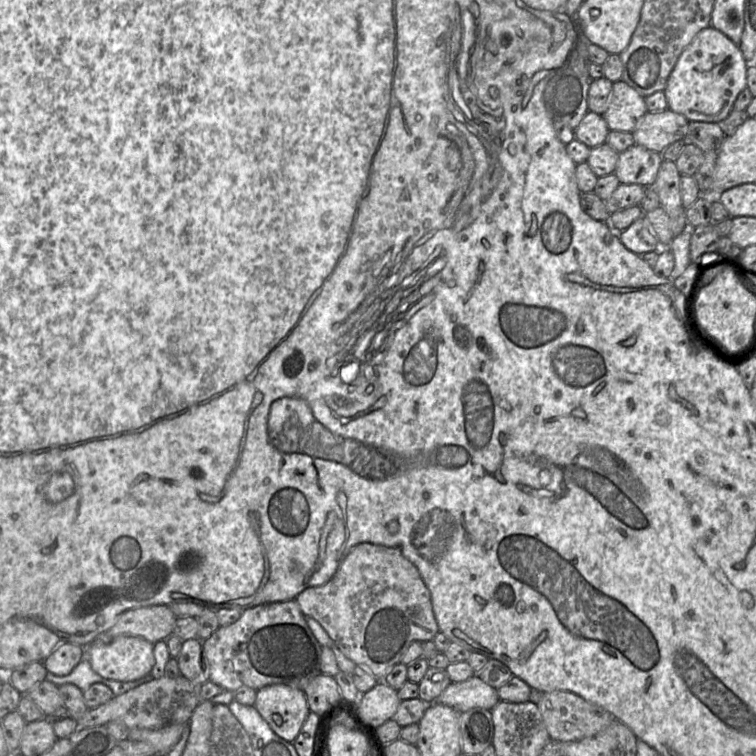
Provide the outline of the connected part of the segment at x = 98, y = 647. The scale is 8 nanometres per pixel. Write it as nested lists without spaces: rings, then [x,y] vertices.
[[[101,636],[86,647],[86,657],[100,676],[129,682],[151,674],[154,644],[135,636]]]

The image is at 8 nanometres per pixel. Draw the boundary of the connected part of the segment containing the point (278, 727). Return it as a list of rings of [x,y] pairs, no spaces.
[[[272,684],[257,690],[255,708],[271,729],[293,743],[310,709],[305,692],[285,684]]]

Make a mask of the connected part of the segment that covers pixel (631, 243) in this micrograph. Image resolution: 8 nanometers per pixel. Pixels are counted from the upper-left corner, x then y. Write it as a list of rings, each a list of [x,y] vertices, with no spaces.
[[[645,216],[638,218],[628,228],[618,233],[623,245],[638,255],[658,251],[661,248]]]

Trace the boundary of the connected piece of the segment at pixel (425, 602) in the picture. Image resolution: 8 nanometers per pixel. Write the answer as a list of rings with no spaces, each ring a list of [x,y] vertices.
[[[360,543],[342,559],[334,576],[324,585],[309,587],[295,598],[306,616],[317,620],[347,658],[383,681],[414,641],[427,642],[439,633],[431,594],[416,566],[397,548]]]

